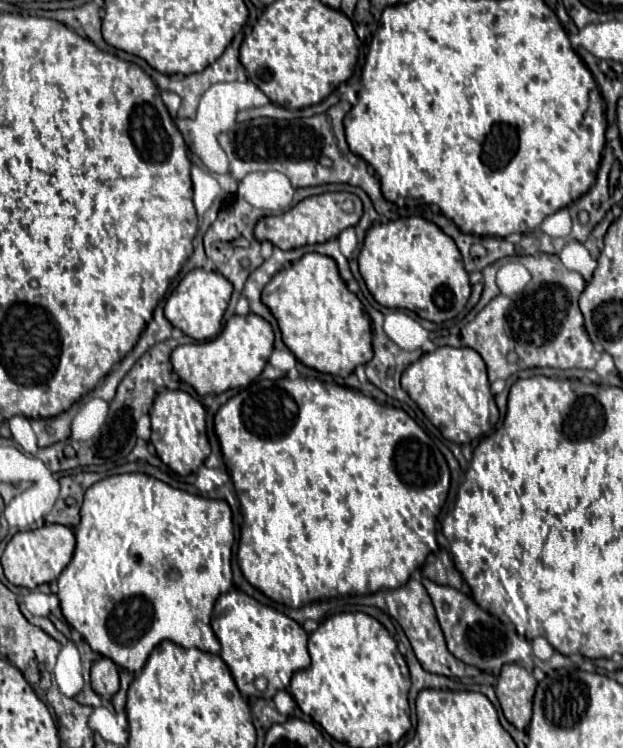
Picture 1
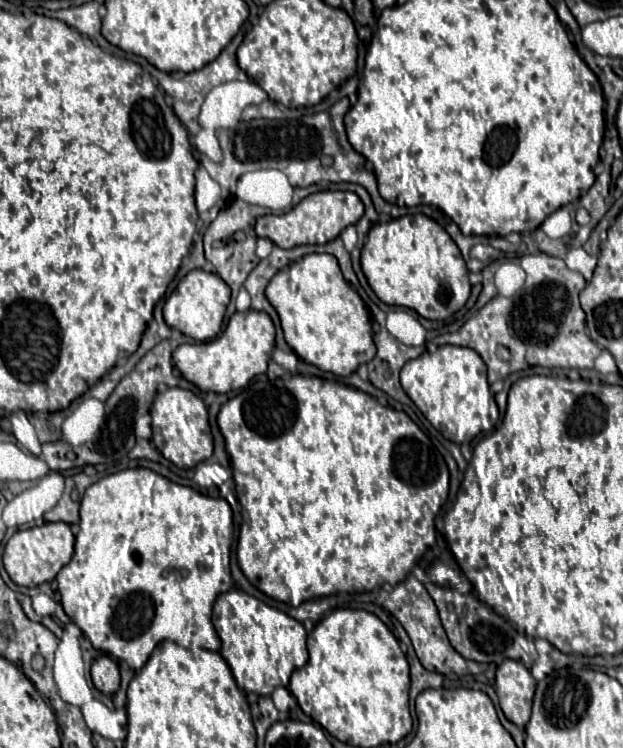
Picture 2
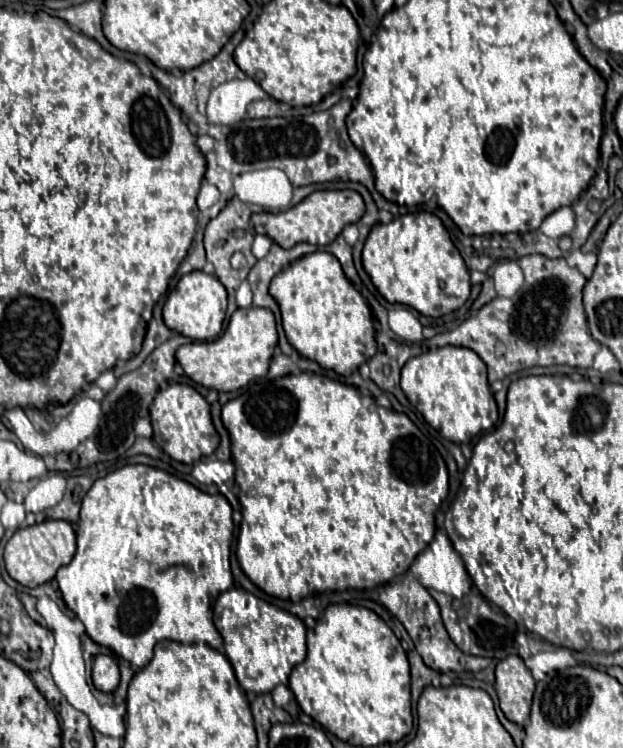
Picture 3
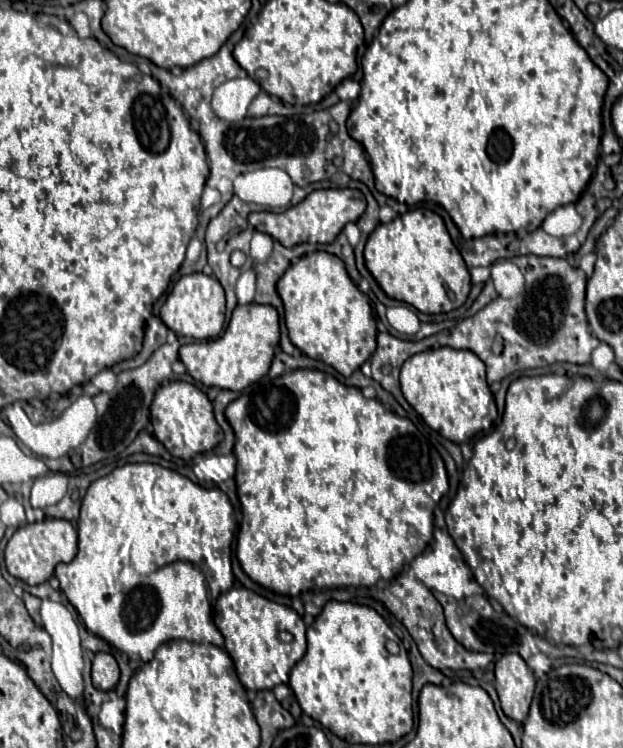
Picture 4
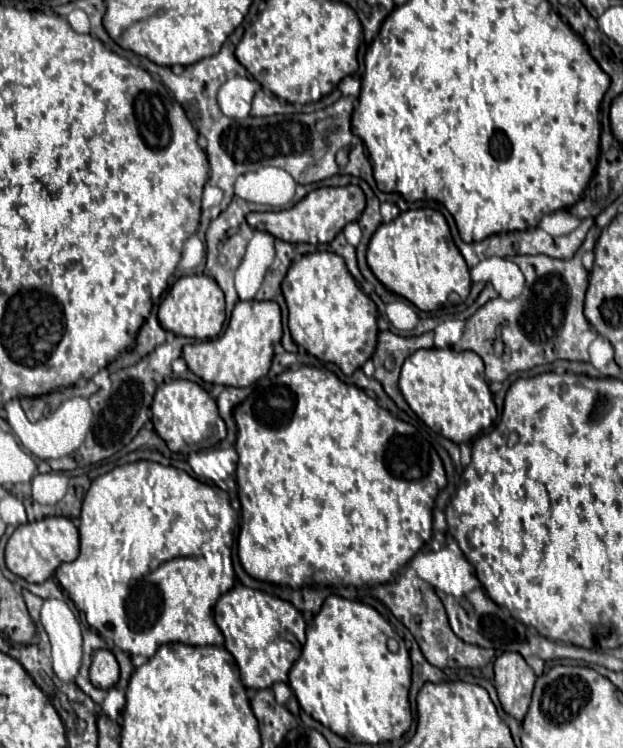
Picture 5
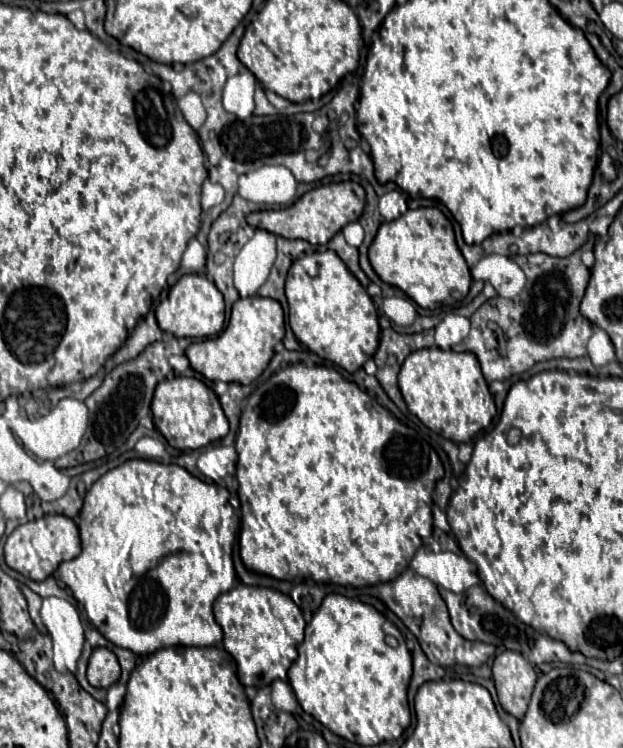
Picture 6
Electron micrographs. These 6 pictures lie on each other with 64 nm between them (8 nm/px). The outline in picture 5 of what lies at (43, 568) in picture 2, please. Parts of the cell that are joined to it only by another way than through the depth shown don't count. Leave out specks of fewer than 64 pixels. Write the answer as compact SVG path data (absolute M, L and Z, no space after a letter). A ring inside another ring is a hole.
M46 516L14 530L6 542L6 566L26 582L44 582L54 576L54 570L62 562L72 562L78 556L78 550L78 528L72 524L72 520L64 516Z

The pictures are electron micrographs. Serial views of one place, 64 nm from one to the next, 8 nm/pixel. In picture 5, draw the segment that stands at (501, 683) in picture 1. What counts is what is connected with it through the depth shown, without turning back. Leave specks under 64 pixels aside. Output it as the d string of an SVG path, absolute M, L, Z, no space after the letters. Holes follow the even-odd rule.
M504 652L494 660L494 686L500 706L518 722L526 716L536 674L518 652Z

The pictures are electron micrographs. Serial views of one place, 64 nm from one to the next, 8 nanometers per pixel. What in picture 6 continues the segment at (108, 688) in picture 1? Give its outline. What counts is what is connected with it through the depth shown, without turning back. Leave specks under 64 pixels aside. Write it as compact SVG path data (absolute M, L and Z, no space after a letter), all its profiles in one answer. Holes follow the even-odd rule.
M94 648L88 660L88 682L96 688L110 688L120 678L120 664L112 650Z

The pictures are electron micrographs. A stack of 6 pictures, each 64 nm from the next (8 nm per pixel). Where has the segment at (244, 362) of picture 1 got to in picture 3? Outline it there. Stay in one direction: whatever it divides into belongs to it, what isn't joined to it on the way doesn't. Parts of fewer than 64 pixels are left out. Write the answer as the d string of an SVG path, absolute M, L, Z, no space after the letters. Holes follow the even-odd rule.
M250 306L250 308L238 308L230 318L230 326L216 340L190 342L180 346L176 352L176 360L184 368L186 376L192 378L196 384L220 392L234 392L246 386L248 382L266 376L276 344L278 344L278 332L274 314L268 312L268 308Z

